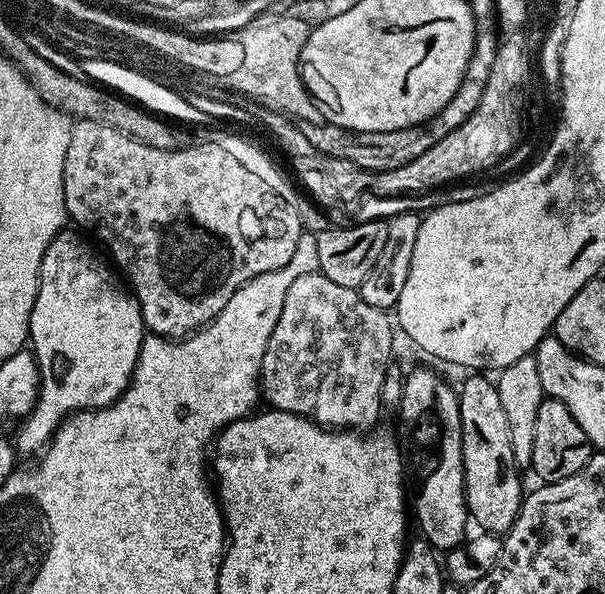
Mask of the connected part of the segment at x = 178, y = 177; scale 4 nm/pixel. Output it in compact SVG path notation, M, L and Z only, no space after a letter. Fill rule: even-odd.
M80 118L71 128L69 149L65 153L65 169L63 170L63 196L67 206L68 216L79 227L92 231L105 246L111 250L110 258L115 258L114 266L121 272L122 278L129 284L135 299L139 302L143 326L152 335L163 335L166 339L181 339L207 326L211 320L229 305L229 297L241 289L253 277L261 273L269 273L273 269L281 269L281 265L289 262L293 257L293 249L297 249L297 241L305 234L299 215L290 203L289 195L292 191L286 186L282 172L273 177L273 183L263 179L259 174L252 174L244 163L239 162L239 156L224 150L218 141L211 143L191 143L188 147L179 145L174 150L154 148L153 145L142 143L141 140L112 127L110 122L99 122L88 118Z

